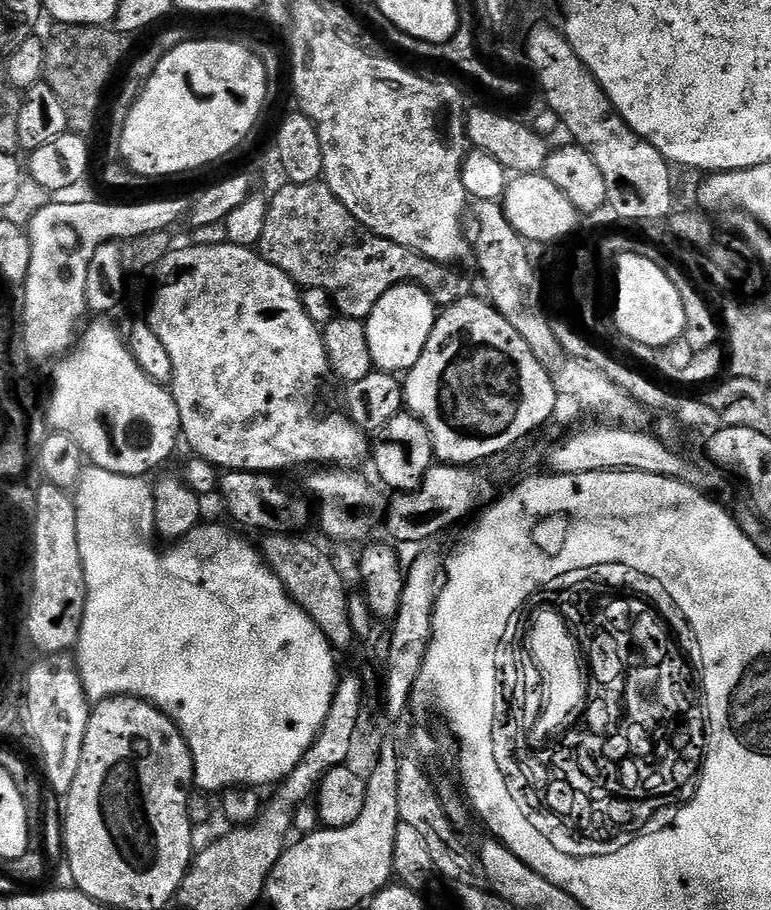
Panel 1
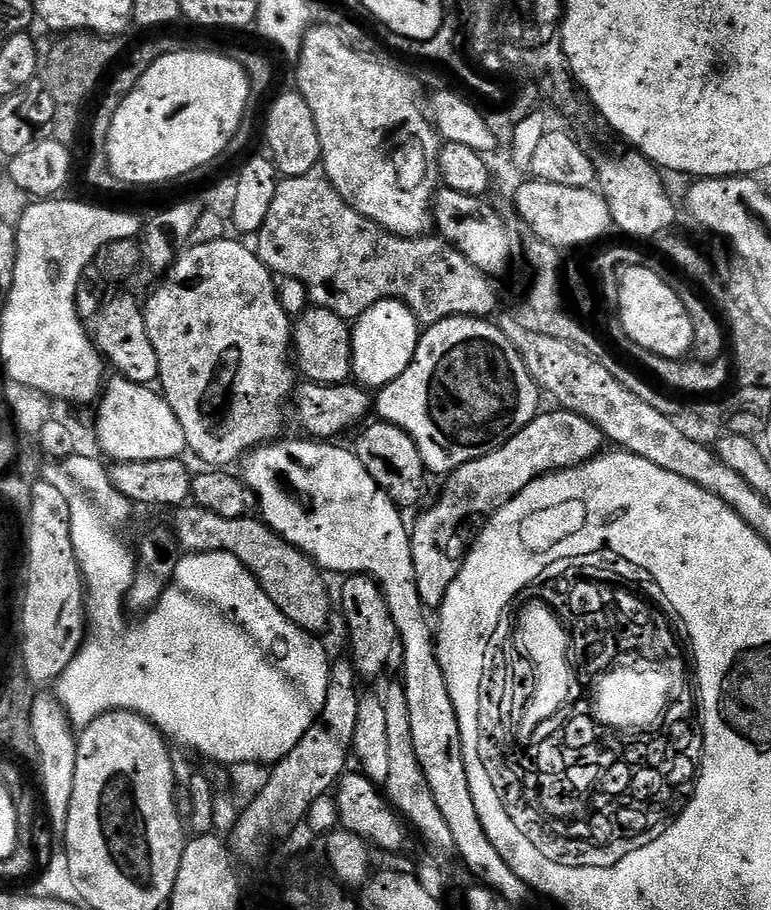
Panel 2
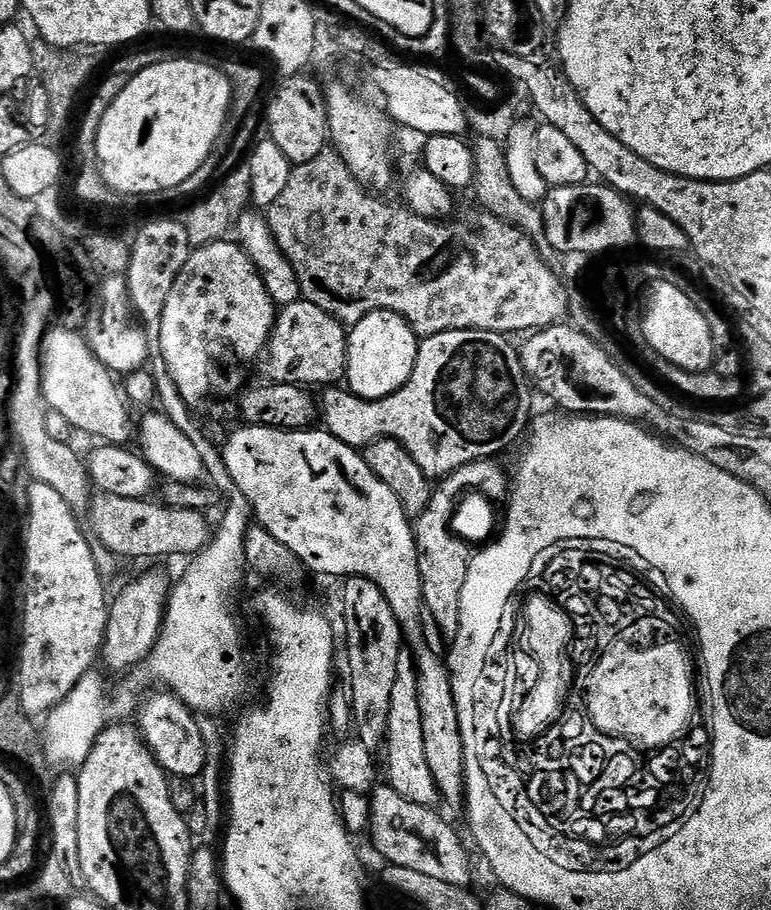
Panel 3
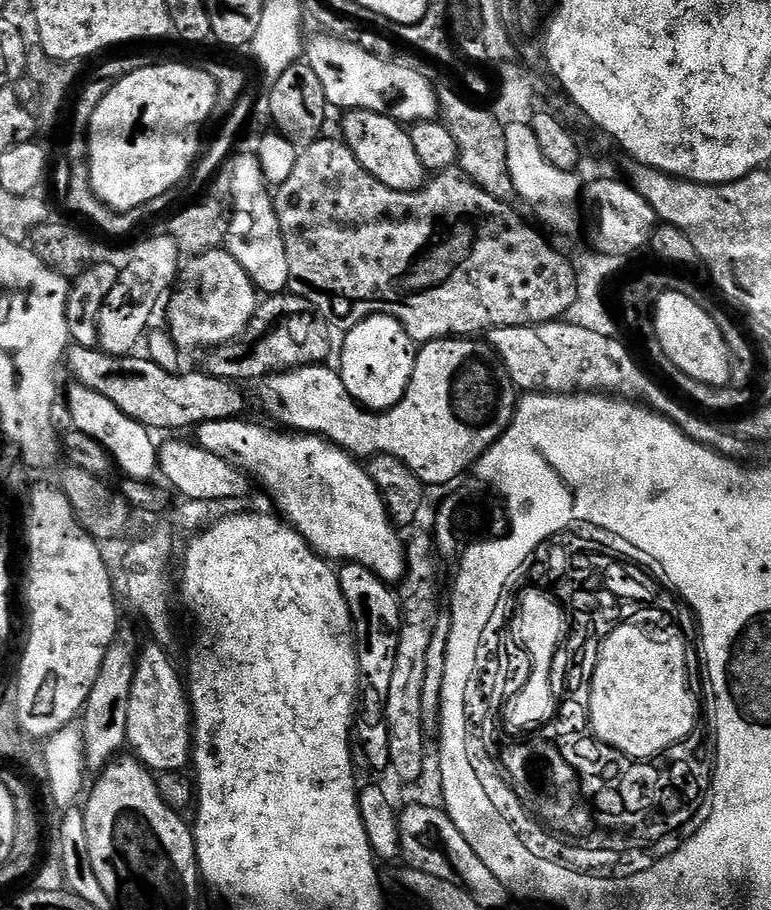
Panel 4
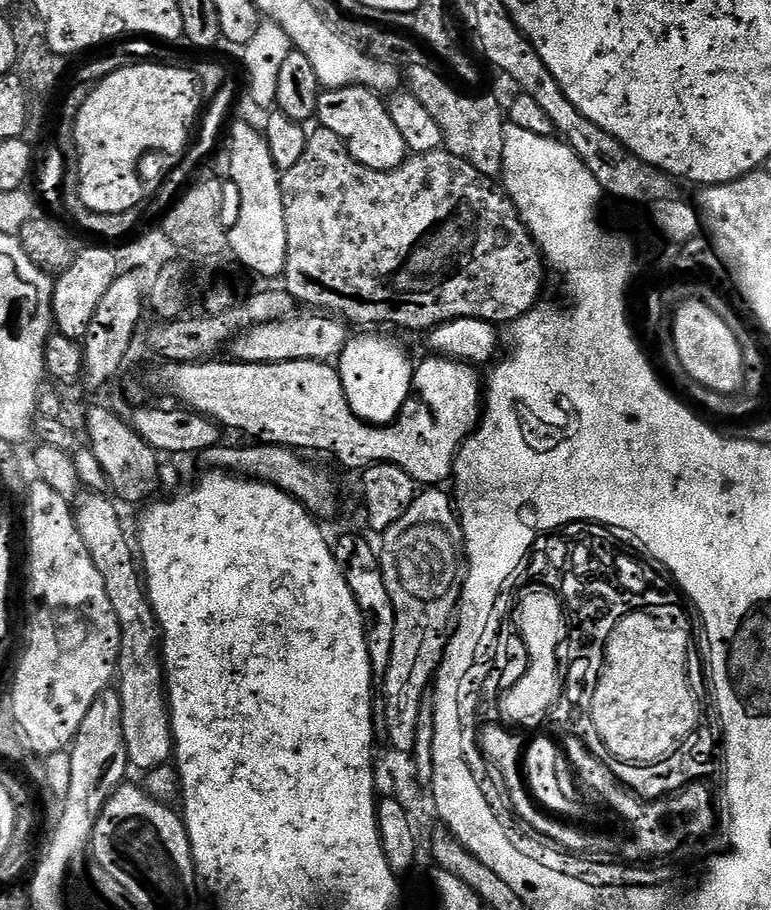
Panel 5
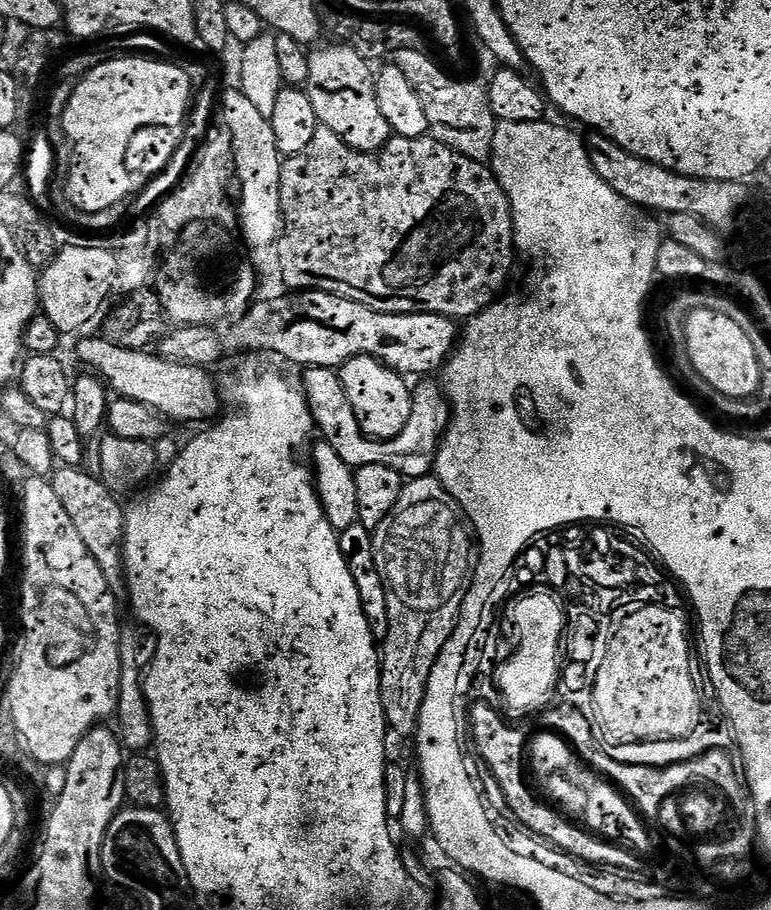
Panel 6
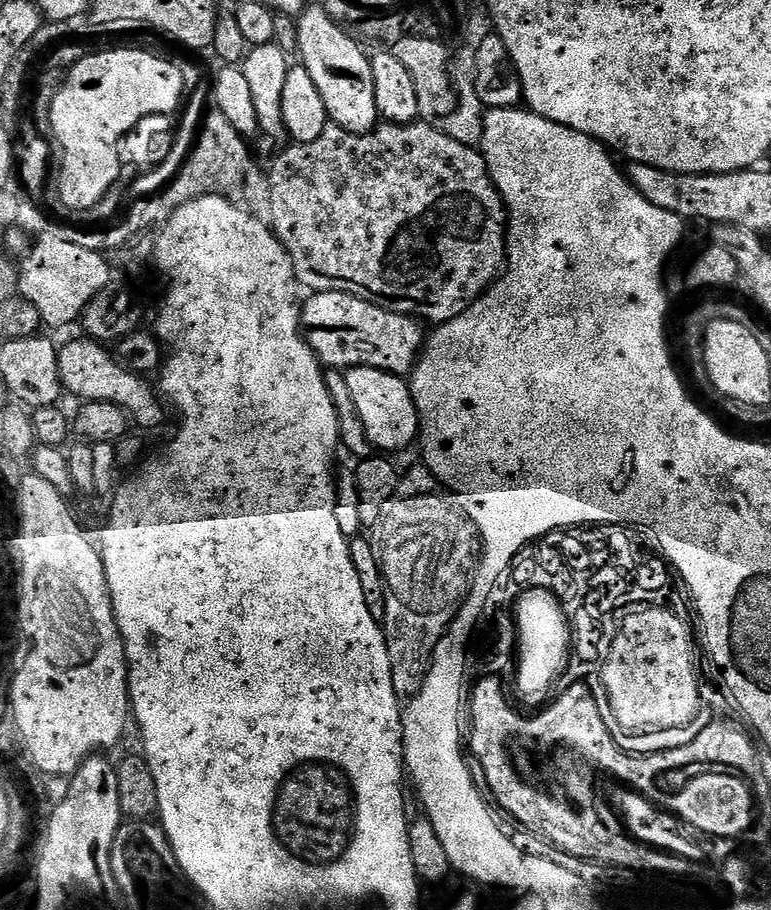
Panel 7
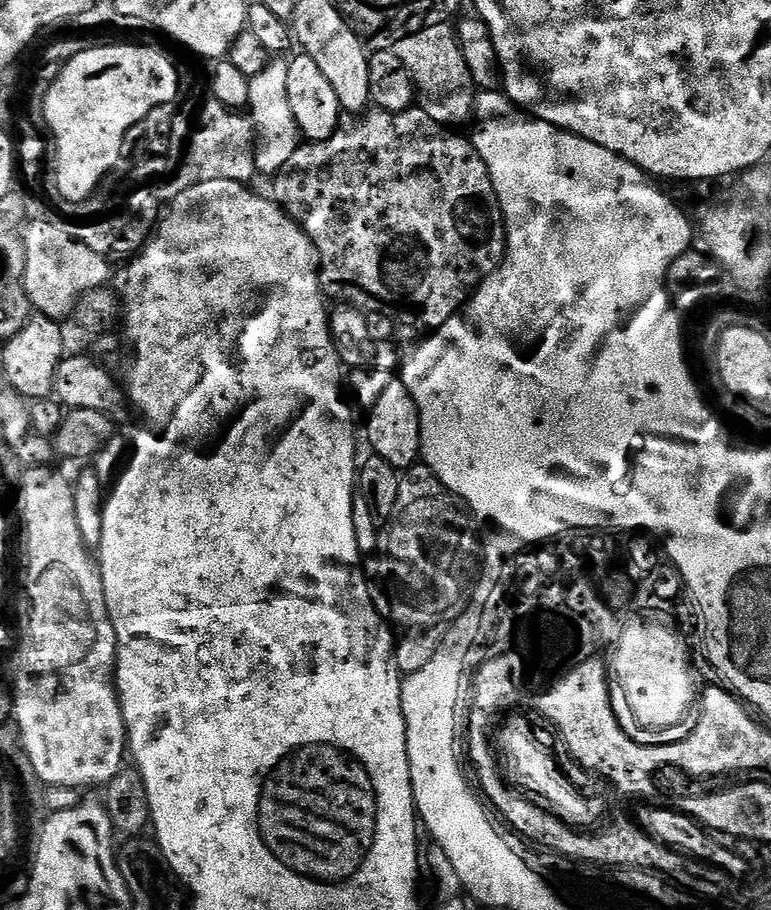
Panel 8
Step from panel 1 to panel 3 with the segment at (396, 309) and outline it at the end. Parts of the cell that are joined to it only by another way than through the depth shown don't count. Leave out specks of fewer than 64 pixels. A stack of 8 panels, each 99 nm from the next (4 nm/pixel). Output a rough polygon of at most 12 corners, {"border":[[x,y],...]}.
{"border":[[396,312],[351,325],[346,384],[381,400],[414,374],[412,325]]}

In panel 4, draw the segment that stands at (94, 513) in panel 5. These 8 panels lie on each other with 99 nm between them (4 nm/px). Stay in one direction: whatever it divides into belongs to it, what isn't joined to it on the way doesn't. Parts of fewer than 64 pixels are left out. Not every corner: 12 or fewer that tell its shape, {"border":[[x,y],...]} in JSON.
{"border":[[139,649],[127,747],[149,772],[192,763],[192,705],[177,661]]}

